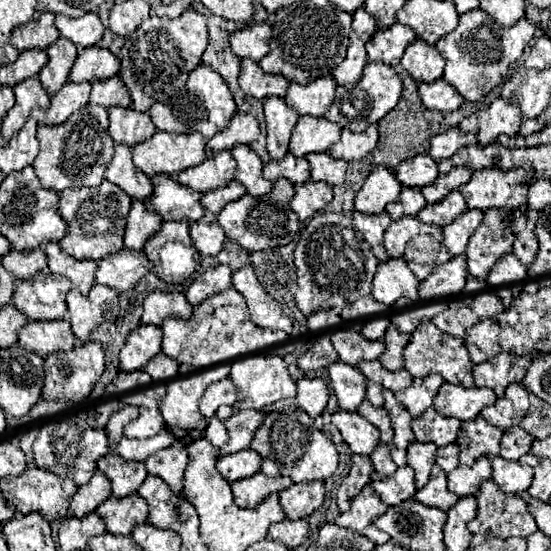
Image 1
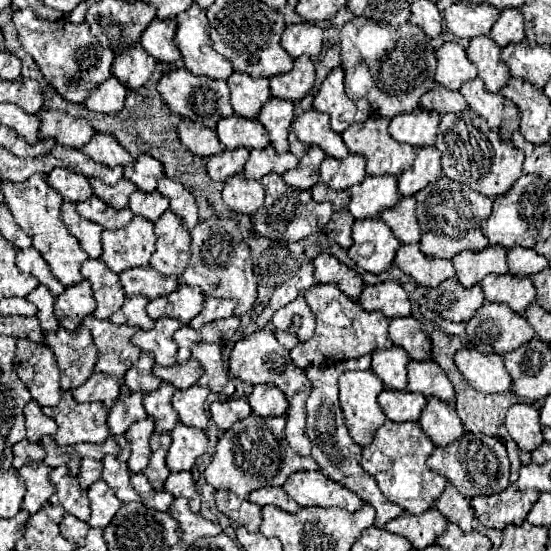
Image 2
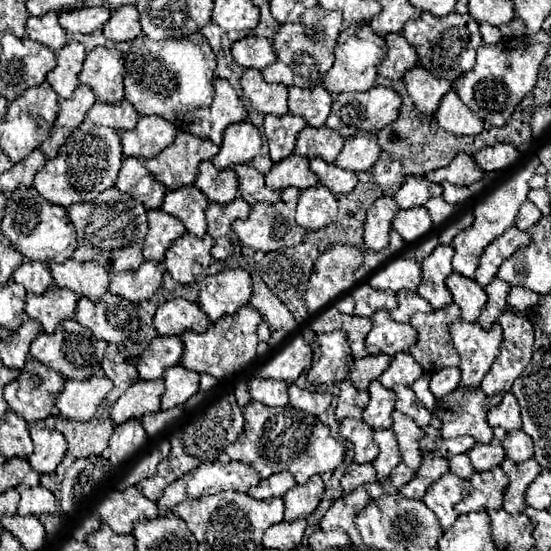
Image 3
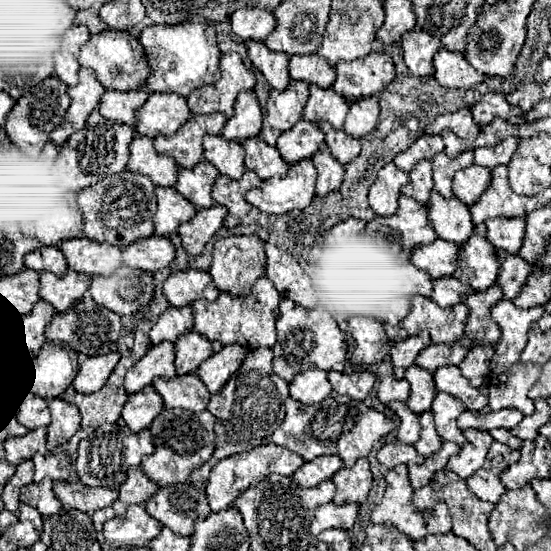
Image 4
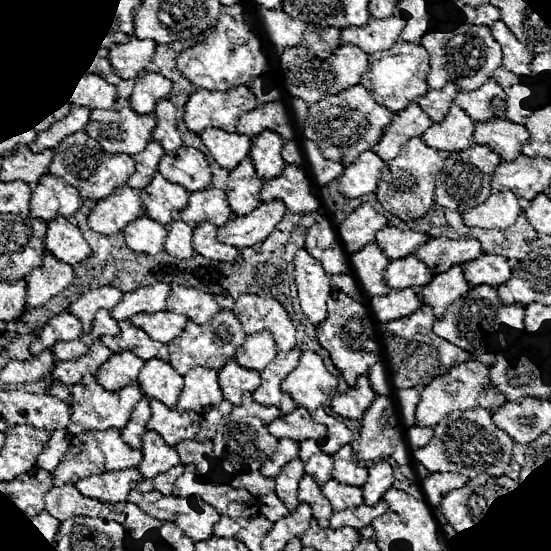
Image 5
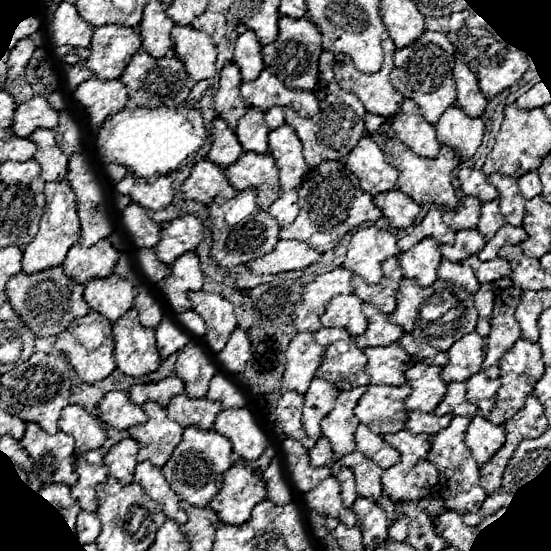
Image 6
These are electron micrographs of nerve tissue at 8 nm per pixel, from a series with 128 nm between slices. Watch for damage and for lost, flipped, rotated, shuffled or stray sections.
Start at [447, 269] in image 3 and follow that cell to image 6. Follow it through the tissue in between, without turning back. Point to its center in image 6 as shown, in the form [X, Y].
[430, 390]

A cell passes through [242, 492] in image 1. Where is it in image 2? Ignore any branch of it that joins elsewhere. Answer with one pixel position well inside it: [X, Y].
[274, 496]

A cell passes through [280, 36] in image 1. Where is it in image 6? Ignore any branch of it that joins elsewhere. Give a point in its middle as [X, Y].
[158, 438]

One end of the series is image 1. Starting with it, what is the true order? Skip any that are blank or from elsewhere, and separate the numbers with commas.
1, 2, 3, 4, 5, 6

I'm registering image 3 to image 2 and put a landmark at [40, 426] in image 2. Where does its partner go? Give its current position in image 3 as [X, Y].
[502, 417]

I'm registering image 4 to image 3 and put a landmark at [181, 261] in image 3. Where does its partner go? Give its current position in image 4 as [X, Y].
[190, 229]

